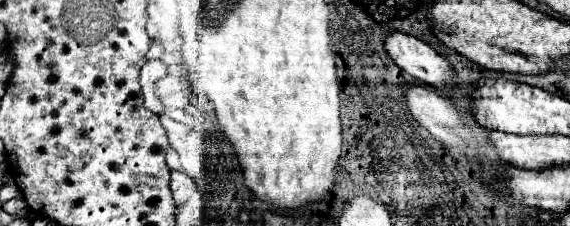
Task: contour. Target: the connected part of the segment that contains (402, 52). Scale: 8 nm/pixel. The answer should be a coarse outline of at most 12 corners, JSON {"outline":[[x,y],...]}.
{"outline":[[393,32],[383,46],[401,70],[443,86],[455,70],[429,44]]}

